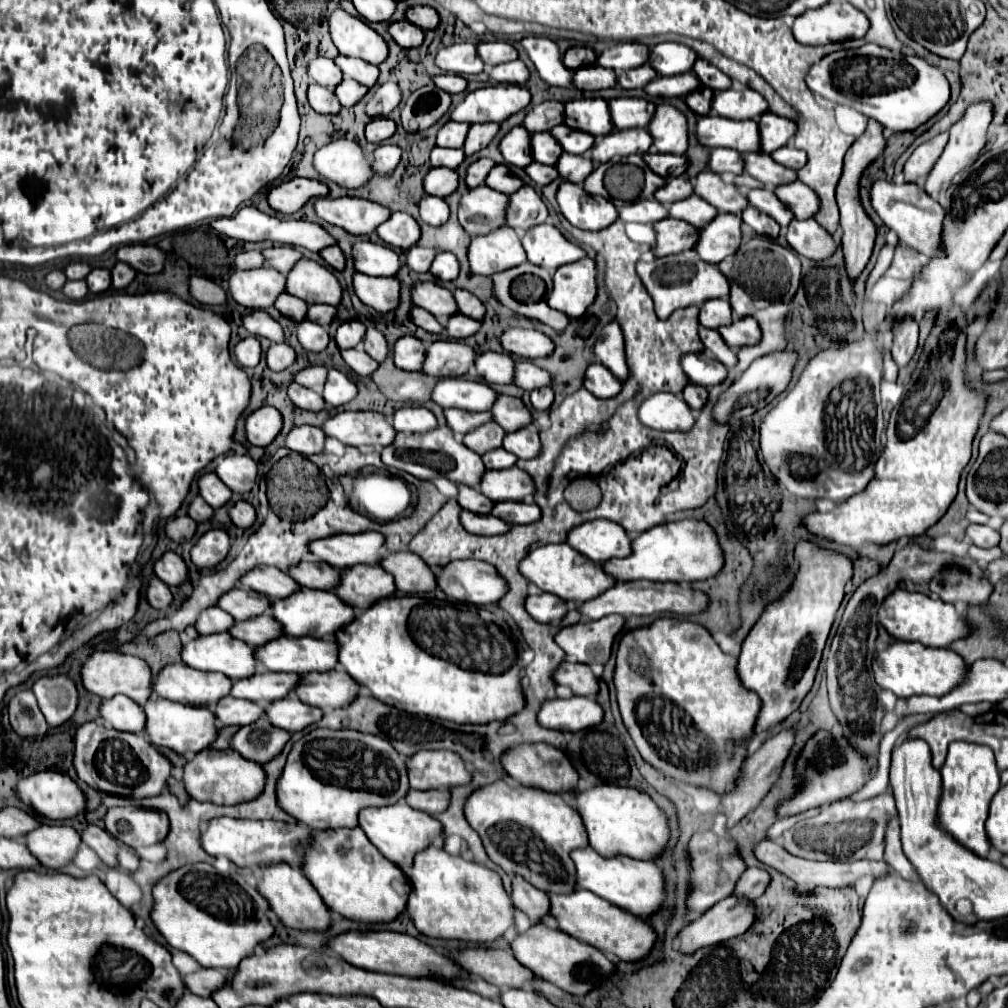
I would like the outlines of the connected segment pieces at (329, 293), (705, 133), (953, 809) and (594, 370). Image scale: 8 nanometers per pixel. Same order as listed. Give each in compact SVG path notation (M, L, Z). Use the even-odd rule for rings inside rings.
M303 259L295 265L295 271L287 275L287 293L303 299L309 305L339 305L343 297L343 287L327 267Z
M699 117L697 139L705 147L729 147L739 153L761 151L759 125L755 121L733 121L725 117Z
M955 741L949 745L947 759L941 767L943 795L939 801L939 823L951 833L961 845L975 851L977 855L989 855L991 843L985 835L985 819L989 815L989 803L999 791L999 769L995 765L993 751L983 745L967 741Z
M593 363L587 369L585 375L585 389L589 389L595 397L615 397L619 395L623 383L611 375L611 371L607 371L607 367L603 367L601 363Z

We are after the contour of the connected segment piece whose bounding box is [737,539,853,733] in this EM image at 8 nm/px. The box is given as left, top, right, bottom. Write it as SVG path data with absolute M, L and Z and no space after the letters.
M805 539L797 543L795 559L799 569L793 583L783 595L765 605L763 615L743 641L739 655L737 671L743 685L763 701L755 733L781 723L809 693L825 641L845 597L845 583L853 577L853 563L847 555L817 547Z

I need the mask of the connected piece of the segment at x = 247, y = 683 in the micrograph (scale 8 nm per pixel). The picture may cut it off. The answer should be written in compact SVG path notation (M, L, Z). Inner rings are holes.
M257 673L249 679L239 679L233 683L231 695L239 699L249 699L255 703L271 703L287 697L301 683L299 673Z

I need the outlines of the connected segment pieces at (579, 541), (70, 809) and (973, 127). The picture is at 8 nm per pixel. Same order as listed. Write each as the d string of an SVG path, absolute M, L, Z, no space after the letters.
M607 519L587 521L575 527L569 531L567 543L597 563L631 555L631 539L627 537L625 529Z
M39 771L21 779L17 793L25 805L31 805L37 815L47 819L73 819L75 815L81 815L87 809L87 797L79 789L79 785L69 775L57 771Z
M975 103L967 109L967 113L963 115L961 121L957 121L951 131L949 131L949 141L945 145L945 151L943 155L939 157L939 161L935 163L935 167L931 169L923 189L925 193L933 195L933 193L939 193L945 185L949 185L953 181L953 177L957 173L961 173L963 169L967 169L967 165L979 155L979 151L985 147L985 135L987 135L987 127L993 119L993 111L991 111L991 105L989 103Z

